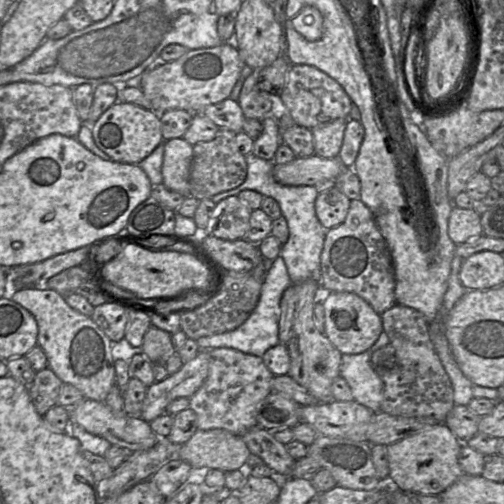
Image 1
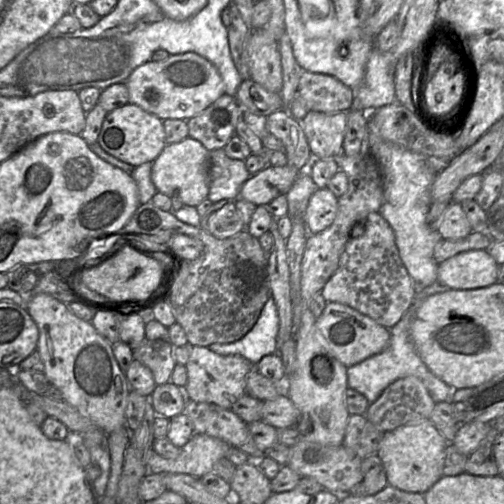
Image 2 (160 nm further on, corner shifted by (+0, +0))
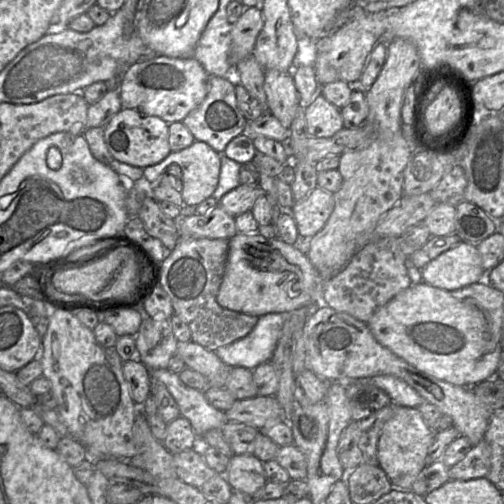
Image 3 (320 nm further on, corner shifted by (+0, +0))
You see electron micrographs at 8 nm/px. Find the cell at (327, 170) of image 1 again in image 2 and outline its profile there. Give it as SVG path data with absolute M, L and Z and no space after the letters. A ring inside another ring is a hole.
M267 165L243 184L238 198L257 206L268 205L276 197L286 195L299 174L299 170L288 165Z

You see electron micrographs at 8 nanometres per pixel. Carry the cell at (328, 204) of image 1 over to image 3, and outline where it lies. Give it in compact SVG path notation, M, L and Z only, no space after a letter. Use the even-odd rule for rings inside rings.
M315 187L304 199L295 201L291 208L299 235L312 238L326 224L334 209L333 193Z

